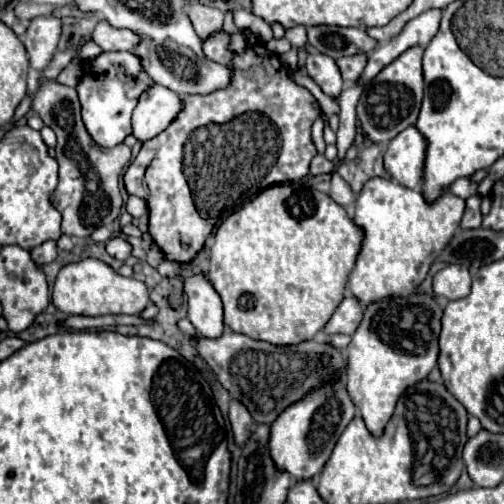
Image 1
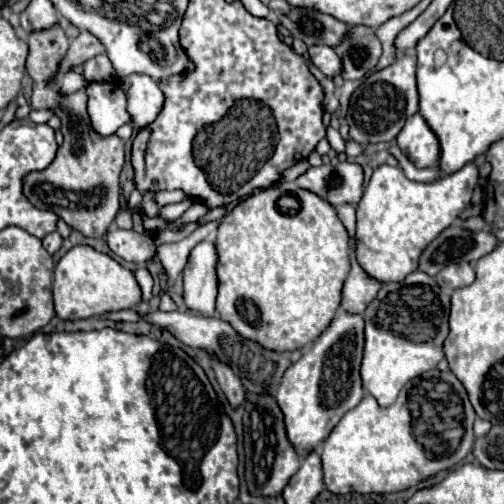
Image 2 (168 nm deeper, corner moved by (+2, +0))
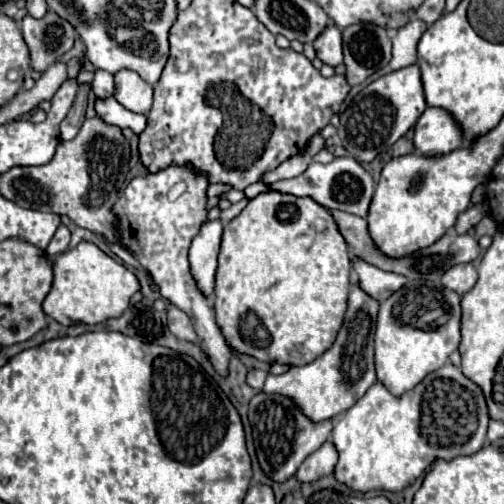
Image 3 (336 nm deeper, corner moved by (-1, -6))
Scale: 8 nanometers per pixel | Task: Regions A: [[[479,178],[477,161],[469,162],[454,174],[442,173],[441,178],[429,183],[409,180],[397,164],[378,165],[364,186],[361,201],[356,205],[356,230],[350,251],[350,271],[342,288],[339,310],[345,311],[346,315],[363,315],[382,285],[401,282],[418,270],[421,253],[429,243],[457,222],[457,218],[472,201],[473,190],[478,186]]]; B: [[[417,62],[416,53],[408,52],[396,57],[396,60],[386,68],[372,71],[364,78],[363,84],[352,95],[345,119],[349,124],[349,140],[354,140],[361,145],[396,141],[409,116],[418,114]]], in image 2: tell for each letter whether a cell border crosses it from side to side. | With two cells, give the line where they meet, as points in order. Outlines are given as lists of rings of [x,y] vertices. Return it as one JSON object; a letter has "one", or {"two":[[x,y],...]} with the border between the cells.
{"A":{"two":[[352,249],[355,260],[360,268],[371,279],[375,279],[382,284]]},"B":"one"}

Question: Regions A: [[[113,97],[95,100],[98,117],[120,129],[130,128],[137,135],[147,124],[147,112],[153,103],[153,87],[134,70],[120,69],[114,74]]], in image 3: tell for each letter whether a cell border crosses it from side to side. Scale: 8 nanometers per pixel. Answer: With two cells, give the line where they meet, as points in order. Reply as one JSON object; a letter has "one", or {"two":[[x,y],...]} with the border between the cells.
{"A":{"two":[[113,96],[119,103],[131,111],[146,115]]}}

